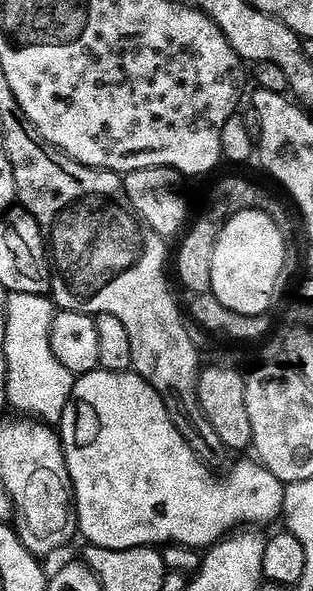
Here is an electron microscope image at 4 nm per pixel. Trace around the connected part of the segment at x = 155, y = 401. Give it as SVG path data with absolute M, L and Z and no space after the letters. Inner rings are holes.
M94 369L85 375L78 375L73 380L73 391L69 395L69 400L67 405L63 409L61 414L61 422L59 424L59 430L61 430L61 435L59 431L59 442L61 448L63 449L63 457L65 458L65 464L67 465L67 473L69 474L69 485L73 489L73 506L75 508L75 527L79 532L79 535L82 535L86 540L86 544L92 545L94 547L106 547L107 549L127 549L128 547L148 547L150 545L180 545L182 547L191 547L194 549L208 549L217 542L218 539L230 534L238 525L261 525L265 518L268 517L269 511L274 511L274 513L280 512L281 502L285 496L285 488L281 480L275 478L273 474L268 471L265 467L261 466L260 462L254 461L252 458L241 459L233 468L229 471L229 479L217 480L211 472L208 471L206 464L201 460L193 450L187 445L187 441L179 433L179 429L176 425L173 424L173 416L169 414L169 410L165 408L165 402L159 397L157 390L153 388L150 383L143 381L136 373L136 371L130 369L128 371L103 371L100 369Z

